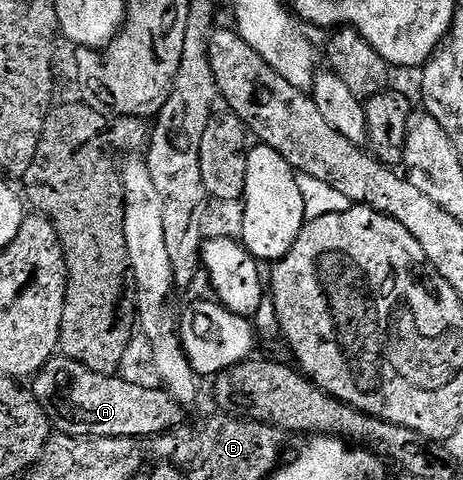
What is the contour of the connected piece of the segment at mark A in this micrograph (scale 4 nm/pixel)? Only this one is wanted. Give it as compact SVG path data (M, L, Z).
M54 356L32 379L31 391L58 435L149 439L182 425L182 407L164 389L152 390L121 377L91 372L91 368L75 360Z

